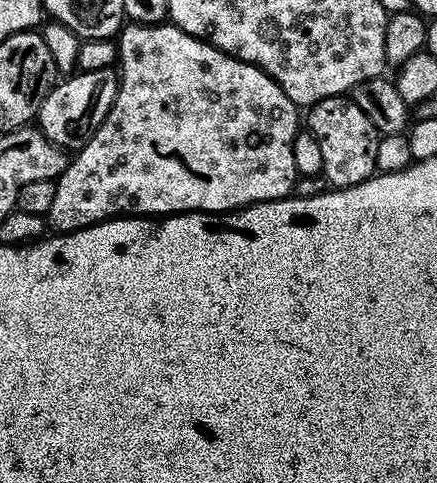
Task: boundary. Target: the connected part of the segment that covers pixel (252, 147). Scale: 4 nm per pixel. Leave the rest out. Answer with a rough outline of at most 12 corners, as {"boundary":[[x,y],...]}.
{"boundary":[[169,21],[117,36],[48,223],[285,199],[300,108]]}

